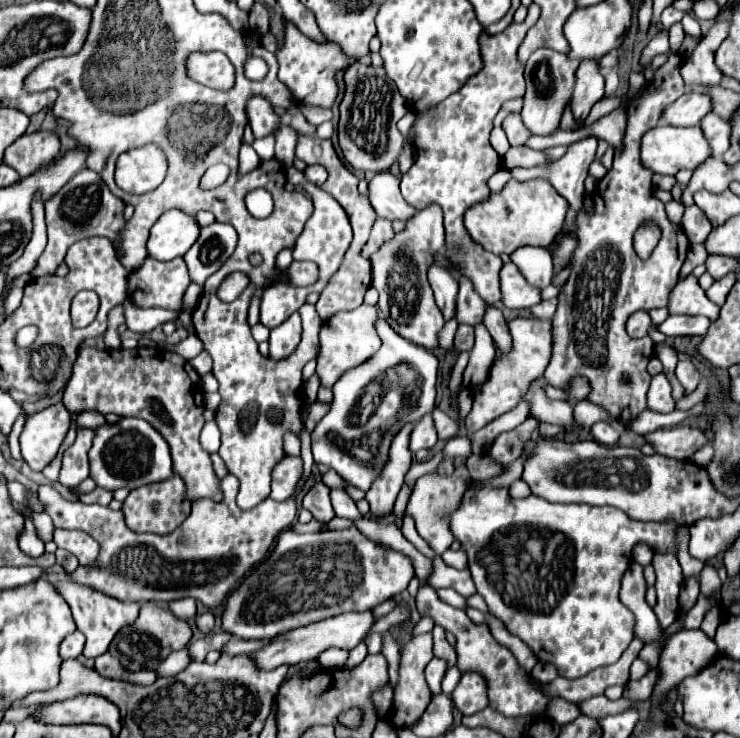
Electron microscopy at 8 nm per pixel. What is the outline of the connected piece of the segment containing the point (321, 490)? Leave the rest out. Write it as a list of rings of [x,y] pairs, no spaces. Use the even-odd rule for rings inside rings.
[[[316,482],[304,496],[302,506],[312,512],[312,516],[320,522],[330,522],[334,518],[334,510],[330,504],[330,490],[322,484]]]

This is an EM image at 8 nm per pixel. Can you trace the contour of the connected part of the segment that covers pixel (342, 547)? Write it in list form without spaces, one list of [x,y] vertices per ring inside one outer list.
[[[358,528],[348,530],[320,530],[316,534],[294,534],[282,530],[274,542],[270,554],[248,572],[238,588],[230,592],[222,610],[222,632],[244,640],[268,640],[282,630],[294,630],[330,616],[344,612],[366,612],[384,600],[406,590],[414,576],[414,568],[408,558],[402,558],[396,550],[384,550],[374,540],[366,538]]]

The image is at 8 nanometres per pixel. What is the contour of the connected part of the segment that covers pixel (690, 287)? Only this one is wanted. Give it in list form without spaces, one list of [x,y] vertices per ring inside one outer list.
[[[694,274],[680,278],[676,286],[670,290],[668,310],[670,314],[700,314],[710,318],[712,322],[720,314],[720,308],[708,300],[706,292],[700,288],[698,278]]]

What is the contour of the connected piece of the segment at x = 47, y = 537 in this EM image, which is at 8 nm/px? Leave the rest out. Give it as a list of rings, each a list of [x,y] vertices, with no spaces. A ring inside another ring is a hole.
[[[34,513],[33,520],[39,538],[45,543],[51,541],[55,527],[50,516],[46,513]]]

